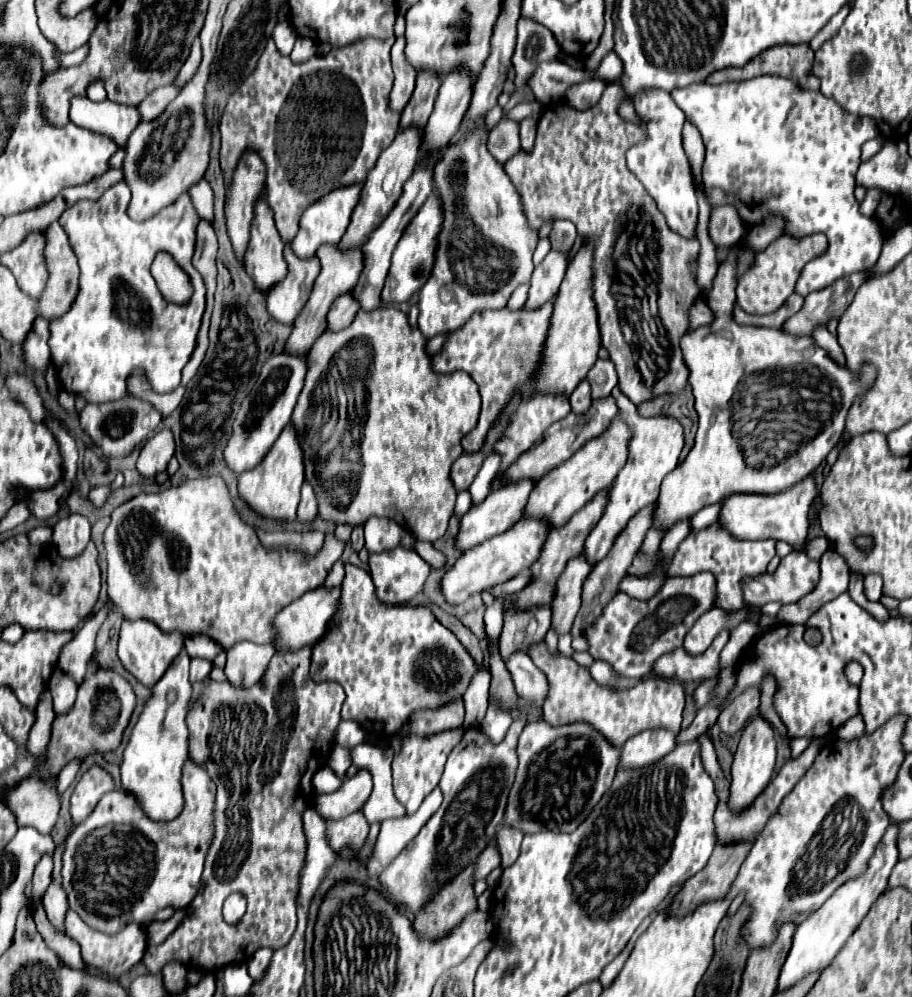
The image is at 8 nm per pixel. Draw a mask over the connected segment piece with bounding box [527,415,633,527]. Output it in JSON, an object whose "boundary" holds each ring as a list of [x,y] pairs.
{"boundary":[[[617,415],[599,437],[593,437],[571,459],[551,469],[537,481],[527,503],[527,517],[545,517],[551,521],[551,527],[565,525],[573,513],[577,513],[583,505],[587,505],[587,501],[591,501],[591,497],[595,497],[595,493],[607,489],[613,483],[617,473],[627,463],[627,449],[631,439],[633,431]]]}

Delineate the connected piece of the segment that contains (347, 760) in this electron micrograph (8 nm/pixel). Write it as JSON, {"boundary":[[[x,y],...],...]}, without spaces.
{"boundary":[[[333,745],[333,749],[327,755],[327,765],[333,769],[333,773],[337,777],[345,777],[347,769],[351,767],[351,749],[341,747],[341,745]]]}

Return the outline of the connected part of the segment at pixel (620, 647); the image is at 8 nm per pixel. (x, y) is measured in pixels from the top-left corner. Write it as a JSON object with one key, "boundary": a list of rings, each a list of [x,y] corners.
{"boundary":[[[697,573],[691,577],[671,577],[659,591],[647,599],[639,601],[617,593],[605,607],[603,613],[589,625],[583,635],[587,637],[587,653],[595,661],[607,661],[615,675],[643,679],[653,673],[655,661],[683,645],[685,633],[693,623],[707,613],[715,603],[715,577],[711,573]]]}

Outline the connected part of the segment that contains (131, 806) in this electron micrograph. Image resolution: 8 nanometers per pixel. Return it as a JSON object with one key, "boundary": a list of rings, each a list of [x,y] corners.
{"boundary":[[[191,759],[183,767],[183,795],[185,809],[181,817],[167,825],[155,825],[155,821],[147,821],[147,817],[143,817],[143,811],[135,805],[131,795],[123,795],[121,791],[105,793],[93,813],[67,835],[63,847],[61,885],[67,893],[69,909],[73,909],[91,929],[115,935],[129,923],[151,921],[159,909],[183,909],[193,901],[199,891],[199,877],[203,873],[203,861],[213,833],[211,809],[215,803],[215,783],[207,777],[207,771],[193,765]]]}

